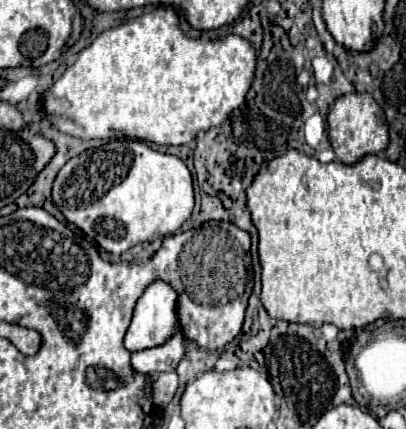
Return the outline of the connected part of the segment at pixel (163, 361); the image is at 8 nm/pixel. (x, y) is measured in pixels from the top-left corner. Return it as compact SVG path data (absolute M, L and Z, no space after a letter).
M180 330L172 336L172 342L166 342L164 346L152 348L152 350L140 350L132 354L132 368L136 374L152 376L156 372L176 370L178 362L184 356L184 344L186 338L180 334Z

